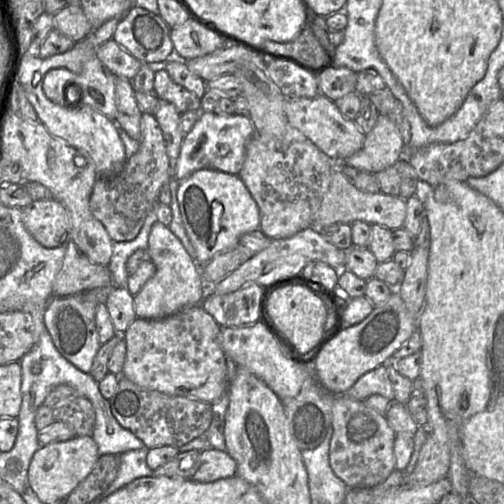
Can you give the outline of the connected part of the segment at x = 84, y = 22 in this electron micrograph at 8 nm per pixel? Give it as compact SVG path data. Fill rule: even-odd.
M67 5L55 13L53 28L75 43L83 40L94 30L81 5Z

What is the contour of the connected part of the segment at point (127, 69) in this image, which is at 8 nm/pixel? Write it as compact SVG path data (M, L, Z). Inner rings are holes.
M113 39L101 44L96 50L98 59L115 76L132 80L143 63L122 48Z

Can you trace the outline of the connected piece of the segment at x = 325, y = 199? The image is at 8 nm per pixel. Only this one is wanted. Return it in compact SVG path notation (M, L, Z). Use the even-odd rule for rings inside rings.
M264 62L243 63L234 75L239 79L242 95L249 103L249 118L255 131L247 144L239 177L257 203L260 229L268 238L283 239L306 228L323 228L335 223L352 224L355 221L378 224L390 230L403 227L406 200L382 192L368 193L358 190L340 171L341 162L333 161L300 131L289 125L284 110L285 97L264 70Z

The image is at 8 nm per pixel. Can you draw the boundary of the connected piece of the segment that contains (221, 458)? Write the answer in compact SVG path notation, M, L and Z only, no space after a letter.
M207 448L200 452L198 469L192 480L202 483L214 482L237 474L237 462L227 451Z

